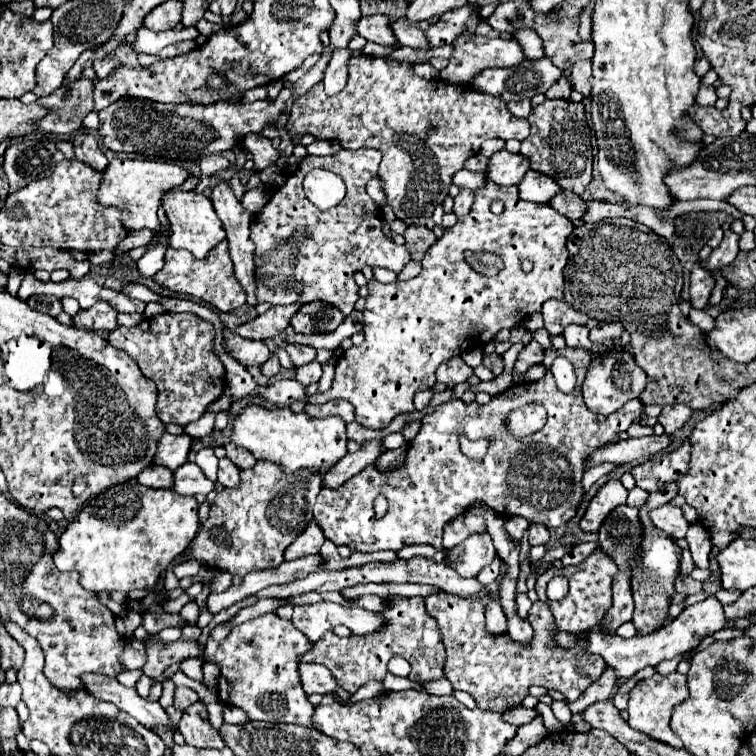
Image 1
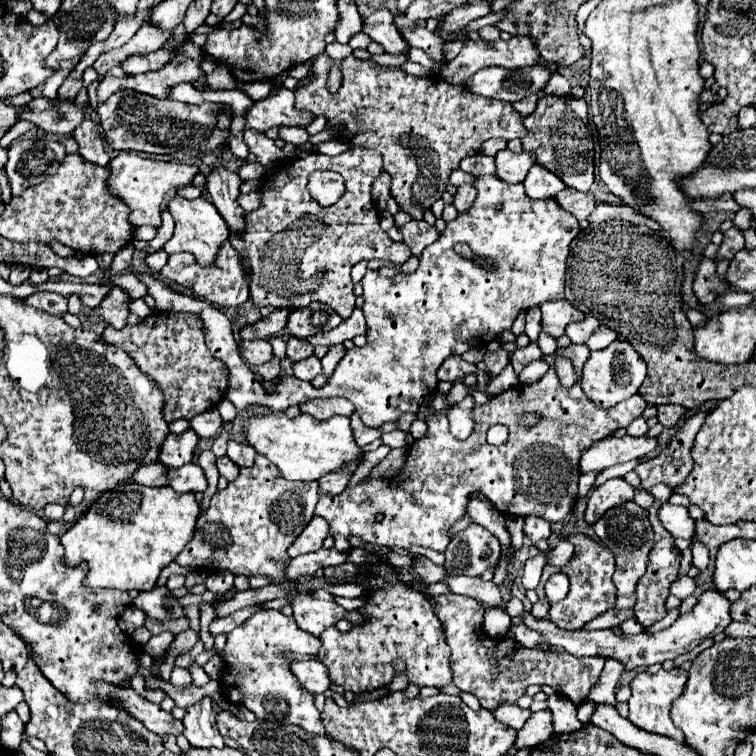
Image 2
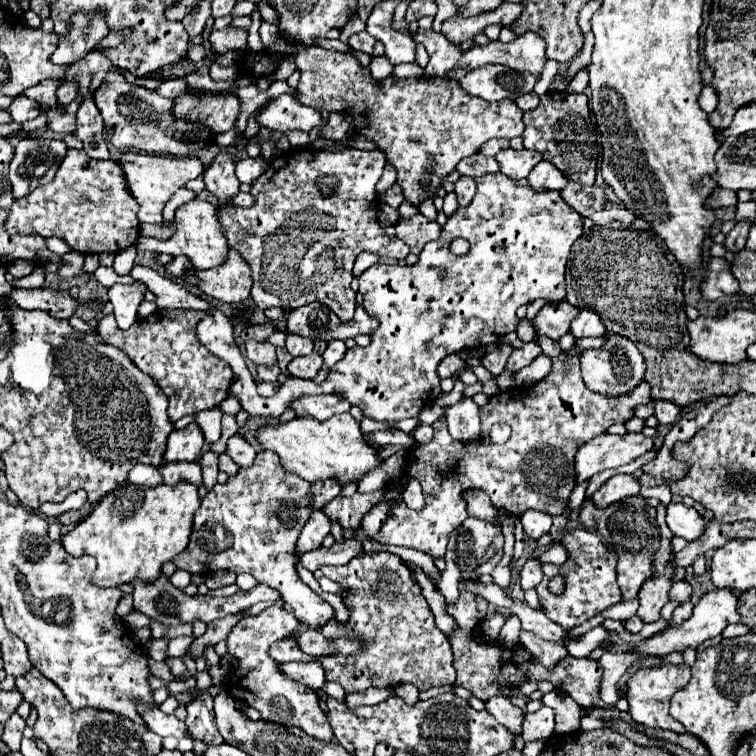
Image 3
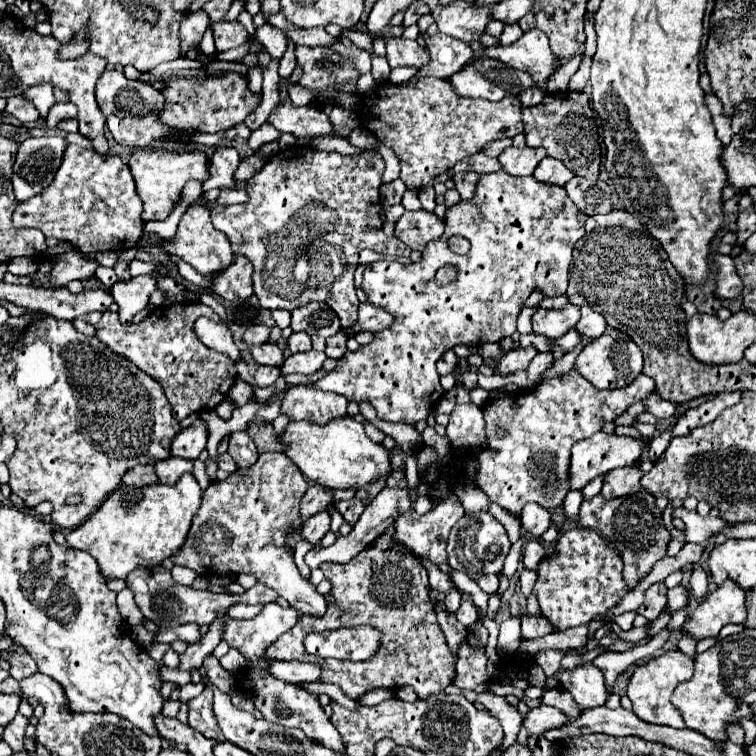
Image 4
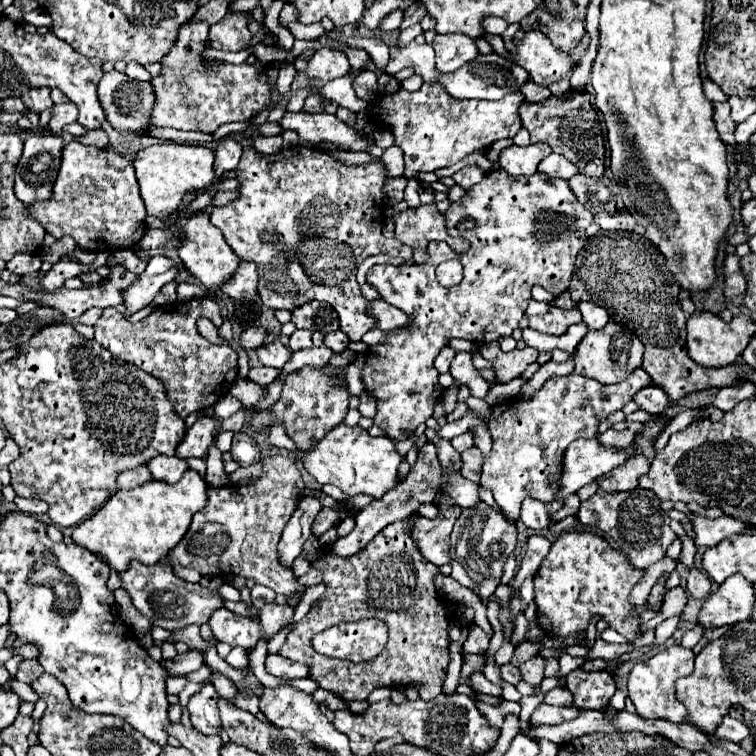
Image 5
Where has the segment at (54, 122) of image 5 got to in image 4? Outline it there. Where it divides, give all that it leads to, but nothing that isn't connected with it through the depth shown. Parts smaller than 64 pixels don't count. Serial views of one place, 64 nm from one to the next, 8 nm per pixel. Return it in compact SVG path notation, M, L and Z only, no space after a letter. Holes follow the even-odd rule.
M66 102L66 104L54 104L46 116L46 122L48 122L48 128L58 128L58 124L62 120L72 120L76 118L76 106L72 102Z

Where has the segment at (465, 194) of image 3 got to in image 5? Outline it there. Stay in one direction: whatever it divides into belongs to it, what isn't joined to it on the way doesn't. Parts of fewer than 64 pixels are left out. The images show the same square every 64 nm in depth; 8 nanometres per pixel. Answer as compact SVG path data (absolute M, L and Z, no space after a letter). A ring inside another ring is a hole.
M472 164L472 166L464 166L462 170L458 170L452 178L456 180L456 184L460 184L464 190L468 190L474 184L478 184L482 180L482 176L484 176L484 170L480 166Z

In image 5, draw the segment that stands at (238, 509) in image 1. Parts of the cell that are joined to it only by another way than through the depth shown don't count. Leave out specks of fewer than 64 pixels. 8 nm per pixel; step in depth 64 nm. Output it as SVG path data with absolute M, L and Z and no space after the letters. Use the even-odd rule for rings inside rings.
M270 456L270 458L262 460L262 464L264 464L264 474L260 480L256 480L252 484L246 484L246 486L228 484L222 488L208 490L208 504L200 512L194 514L188 532L184 534L180 544L170 550L170 554L168 554L170 564L194 568L200 574L202 572L234 572L234 574L244 576L246 580L254 580L256 584L264 584L284 596L292 594L294 590L304 592L304 588L296 584L294 572L280 564L278 550L276 550L280 534L282 534L286 522L290 520L292 512L296 510L298 492L304 490L304 482L300 478L300 472L298 472L294 460L288 456Z

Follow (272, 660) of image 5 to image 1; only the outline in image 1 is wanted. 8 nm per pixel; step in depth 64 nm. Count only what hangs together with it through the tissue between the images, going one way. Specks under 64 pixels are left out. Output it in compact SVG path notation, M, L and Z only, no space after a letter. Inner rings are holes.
M300 662L298 664L298 674L300 674L302 688L304 688L306 694L330 694L330 692L335 692L344 701L351 697L348 692L336 684L332 672L328 672L328 668L322 666L322 664Z

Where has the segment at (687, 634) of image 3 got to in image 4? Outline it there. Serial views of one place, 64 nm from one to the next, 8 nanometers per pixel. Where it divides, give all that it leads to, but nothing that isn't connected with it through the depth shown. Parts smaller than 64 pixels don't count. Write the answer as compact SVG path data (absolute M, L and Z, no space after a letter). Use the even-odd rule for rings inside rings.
M726 580L696 608L692 620L684 624L684 634L702 640L716 636L724 624L742 624L746 620L746 590L734 580Z

